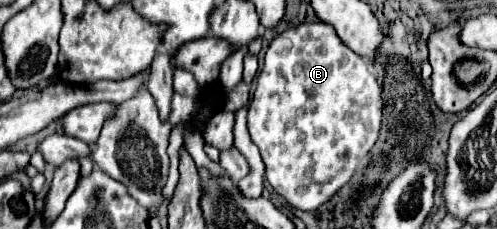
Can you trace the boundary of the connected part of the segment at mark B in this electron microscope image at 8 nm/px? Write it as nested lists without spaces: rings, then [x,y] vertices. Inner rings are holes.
[[[325,22],[299,24],[281,32],[265,54],[265,66],[257,78],[257,88],[249,104],[247,126],[257,144],[267,180],[293,208],[315,210],[325,204],[355,174],[357,166],[371,152],[381,128],[383,98],[367,60],[355,54]]]

